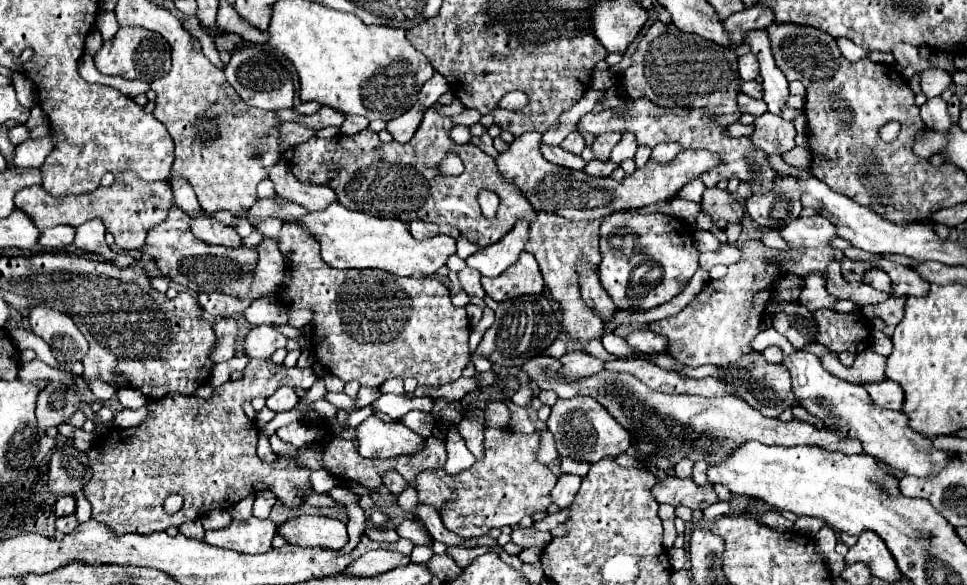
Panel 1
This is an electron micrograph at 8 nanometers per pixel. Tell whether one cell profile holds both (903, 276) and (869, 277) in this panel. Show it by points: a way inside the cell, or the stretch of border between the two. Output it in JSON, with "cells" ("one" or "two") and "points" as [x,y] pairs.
{"cells":"two","points":[[875,266],[884,270],[884,272],[886,272],[886,274],[888,274],[888,276],[890,277],[890,294]]}

